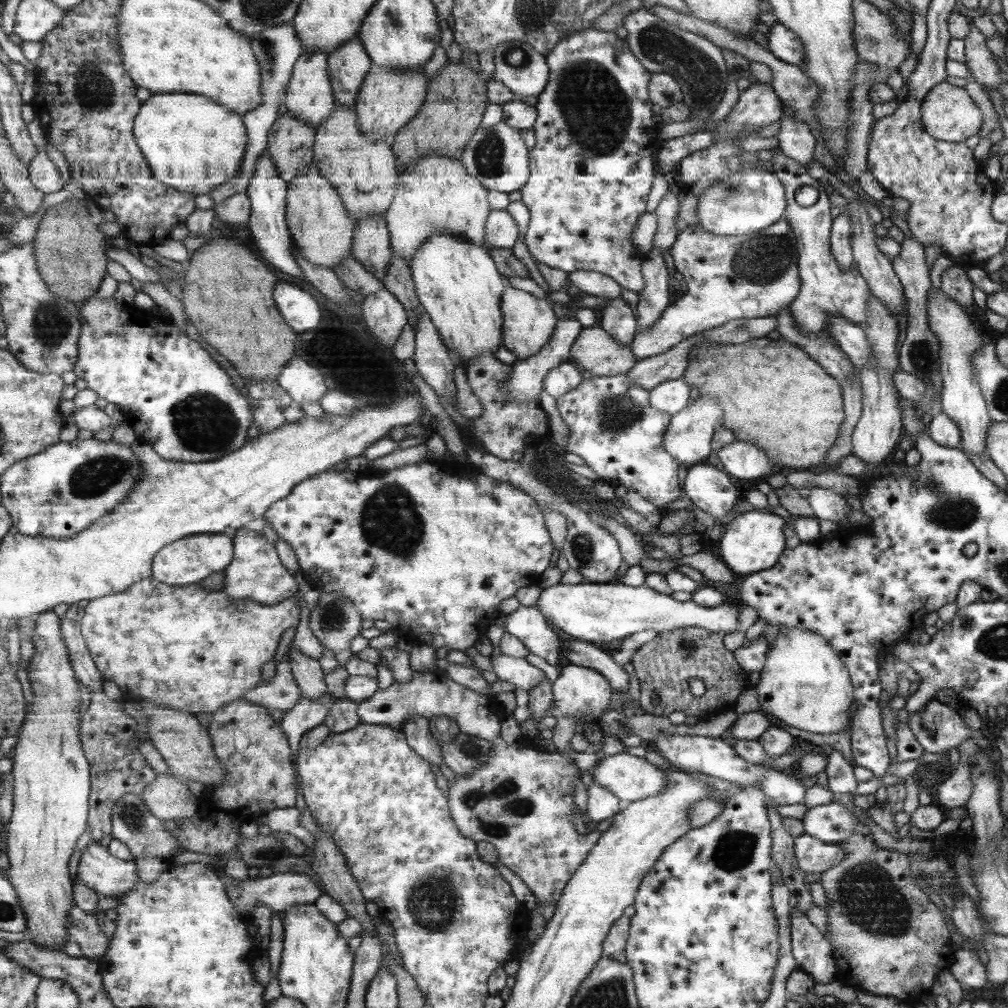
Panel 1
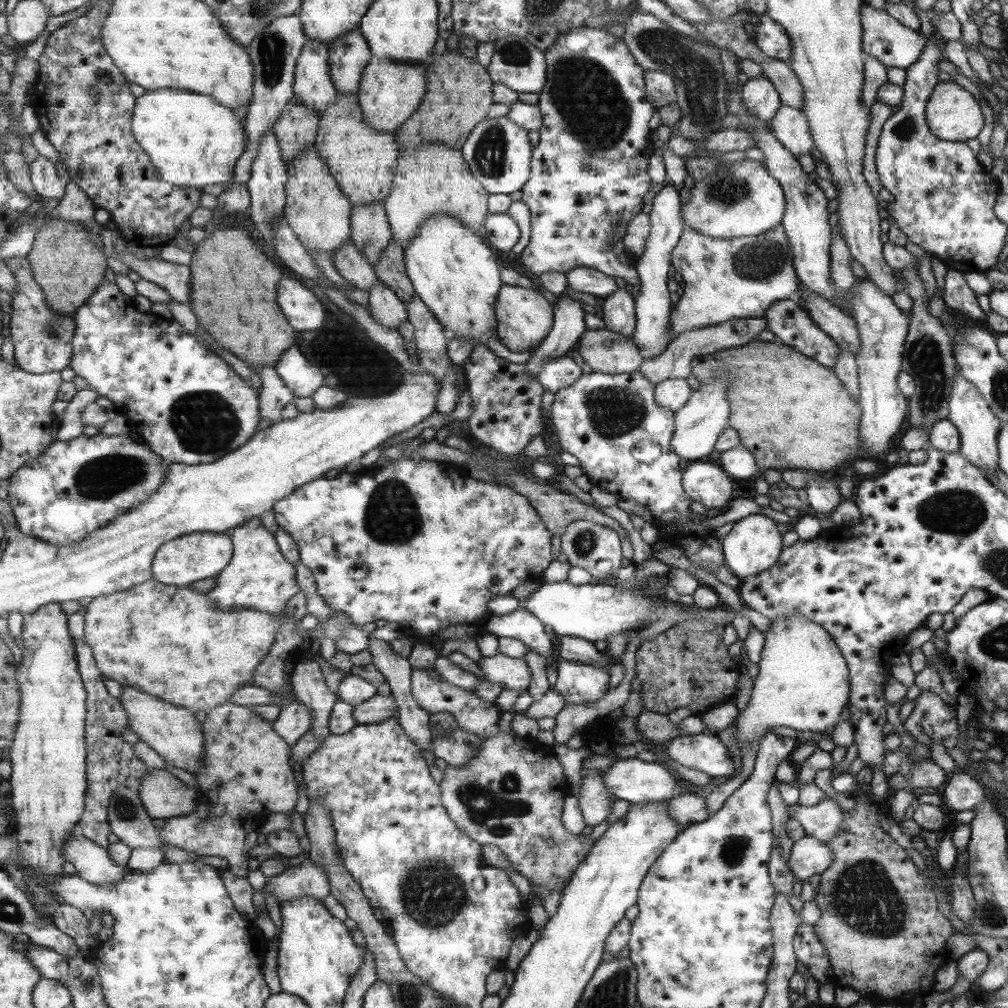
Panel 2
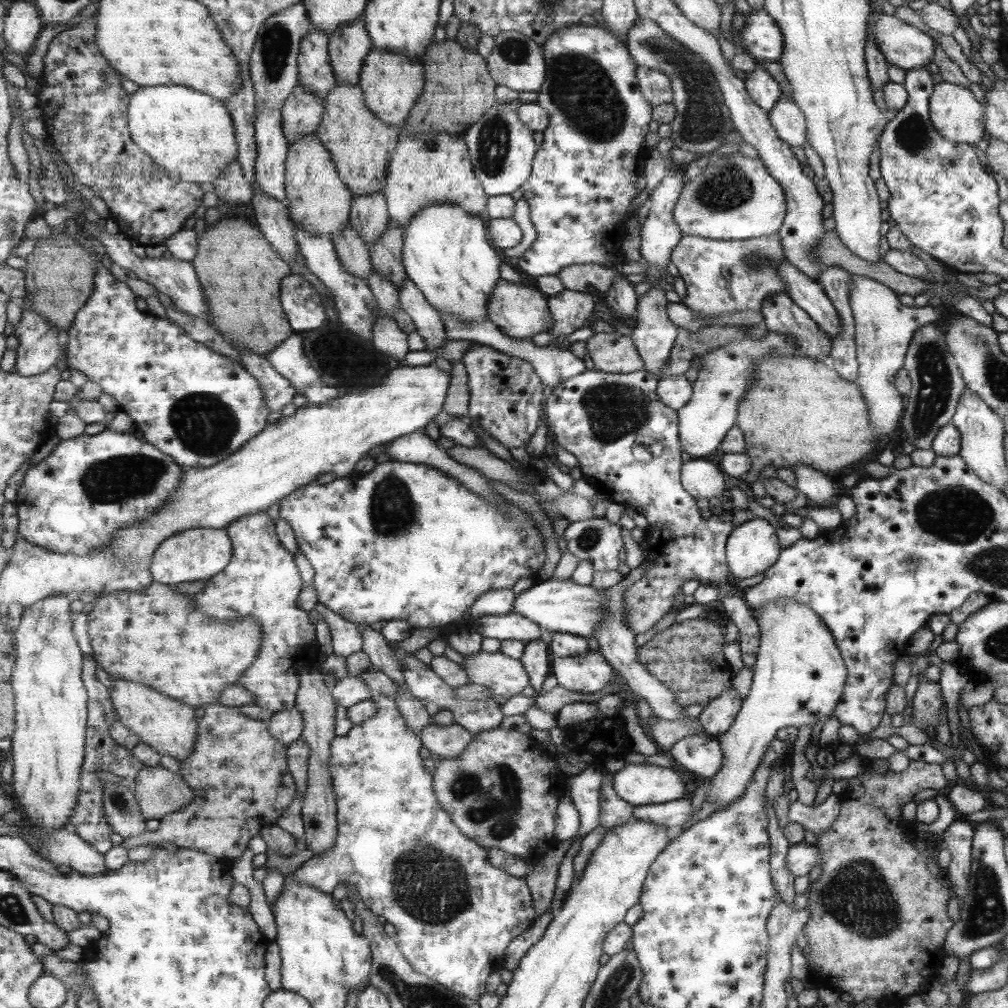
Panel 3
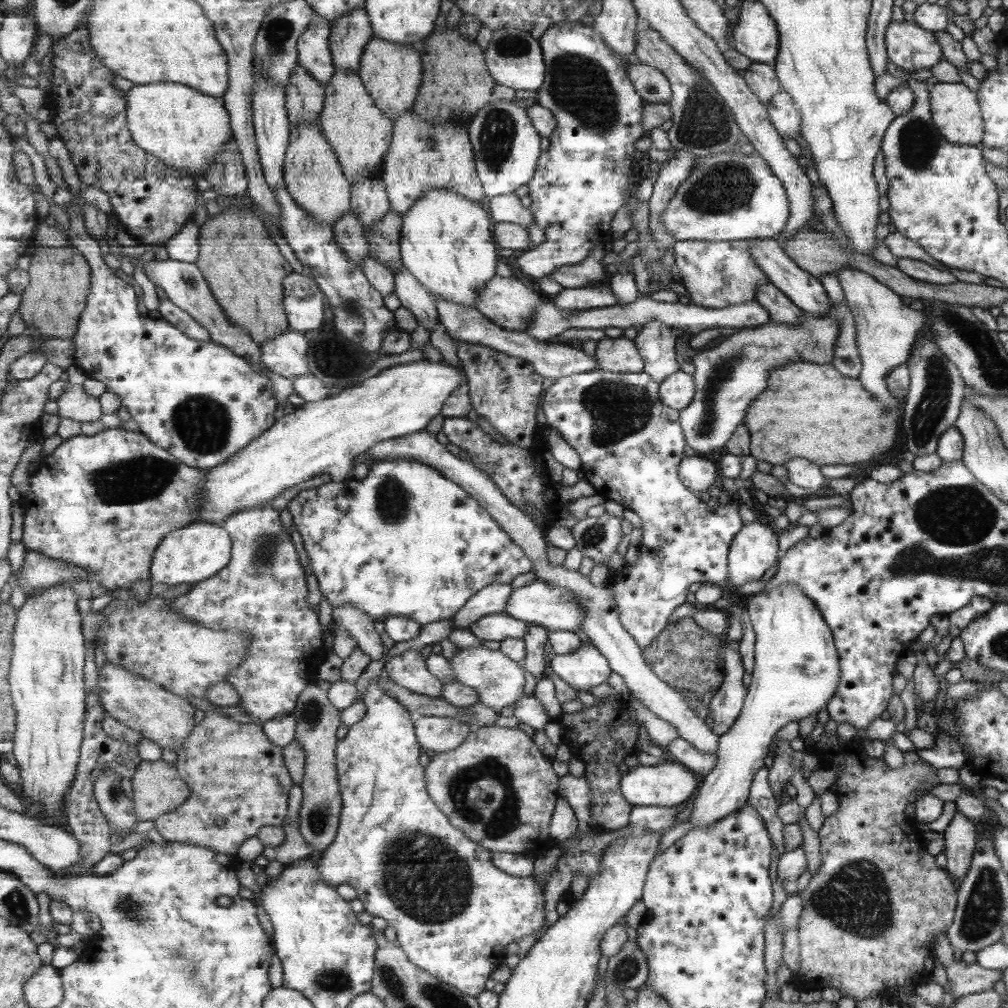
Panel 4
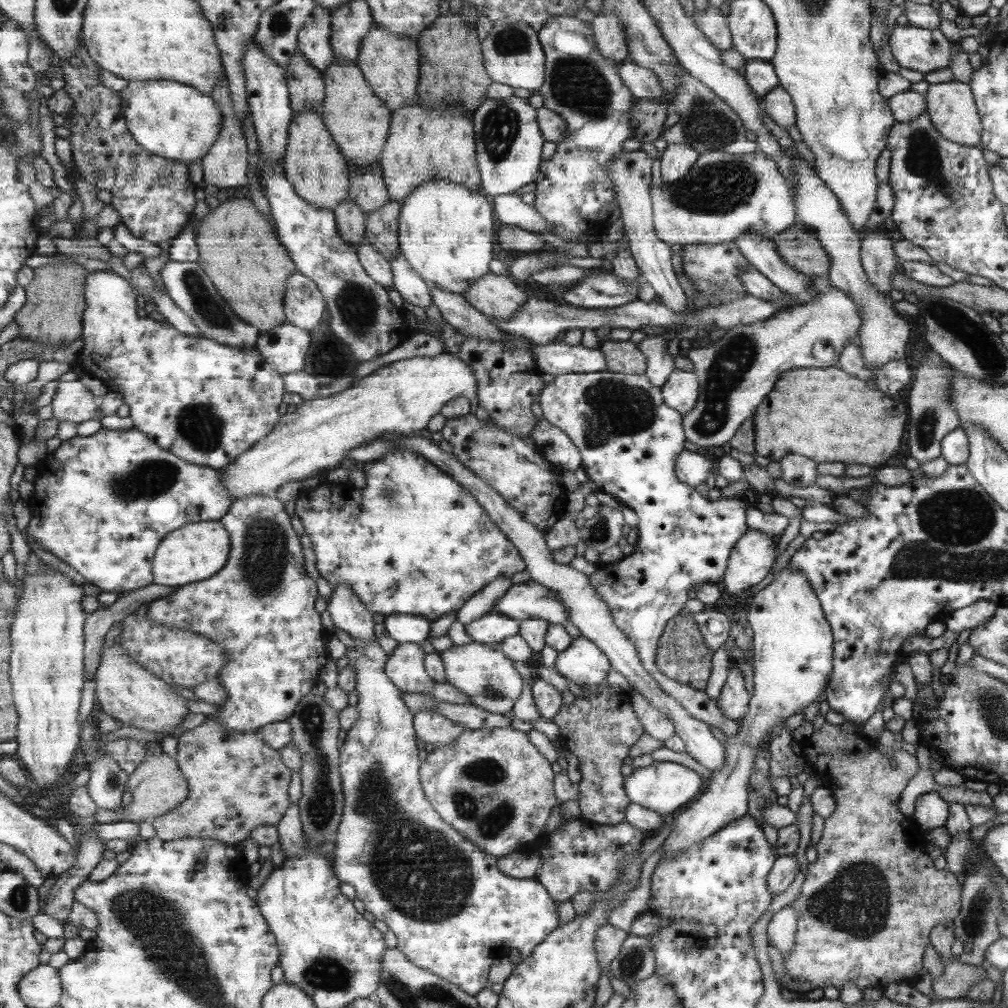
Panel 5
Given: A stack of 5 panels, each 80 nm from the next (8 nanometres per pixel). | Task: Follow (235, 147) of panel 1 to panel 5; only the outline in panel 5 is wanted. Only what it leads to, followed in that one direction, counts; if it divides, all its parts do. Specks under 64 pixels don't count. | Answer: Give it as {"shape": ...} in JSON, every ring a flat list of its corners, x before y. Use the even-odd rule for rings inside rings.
{"shape":[[170,80,133,81,125,96,124,114,129,132,141,146,160,158,186,165,202,162,224,129,220,104,188,84]]}

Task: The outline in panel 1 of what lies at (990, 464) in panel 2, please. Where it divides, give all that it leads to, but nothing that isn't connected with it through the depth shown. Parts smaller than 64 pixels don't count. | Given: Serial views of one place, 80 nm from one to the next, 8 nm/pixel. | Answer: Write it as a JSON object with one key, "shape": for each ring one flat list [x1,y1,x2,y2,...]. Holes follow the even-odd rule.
{"shape":[[930,288,926,295,927,302,925,302,925,307,927,307,927,326,938,340,937,358,939,363,939,375,941,375,941,387,943,387,943,390,940,392,940,411,948,415,948,417,960,427,960,450,965,451,965,454,973,453,975,455,986,455,987,446,984,446,984,442,987,441,987,430,988,426,991,425,991,419,988,414,988,409,986,408,984,395,981,394,980,386,976,382,972,370,974,352,980,350,980,348,984,346,984,335,973,326,969,314,963,310,964,307,957,302,953,302,953,300,948,297,948,294,944,293,944,289,933,290,933,288]]}

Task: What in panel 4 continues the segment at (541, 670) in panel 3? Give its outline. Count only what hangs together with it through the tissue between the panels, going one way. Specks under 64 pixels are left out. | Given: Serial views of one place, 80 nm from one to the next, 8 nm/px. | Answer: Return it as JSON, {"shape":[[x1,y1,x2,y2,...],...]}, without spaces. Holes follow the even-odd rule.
{"shape":[[528,623,528,630,524,634,523,642,525,656,522,658,522,665,529,674,538,681,543,679,546,674,548,655,545,652,545,642,548,641,548,631,543,626]]}

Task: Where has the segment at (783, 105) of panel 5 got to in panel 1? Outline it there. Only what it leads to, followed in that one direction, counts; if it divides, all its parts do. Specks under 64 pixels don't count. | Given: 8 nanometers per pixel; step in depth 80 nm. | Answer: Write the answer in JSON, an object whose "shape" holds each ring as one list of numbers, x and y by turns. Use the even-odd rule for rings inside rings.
{"shape":[[787,115,780,116,781,128,775,136,778,149,791,160,806,166,813,159,815,138,811,135,809,125]]}

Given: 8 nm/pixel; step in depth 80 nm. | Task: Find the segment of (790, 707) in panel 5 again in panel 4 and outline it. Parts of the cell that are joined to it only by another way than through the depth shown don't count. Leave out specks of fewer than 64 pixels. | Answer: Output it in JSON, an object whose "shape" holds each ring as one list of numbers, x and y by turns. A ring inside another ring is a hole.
{"shape":[[780,584,768,592,759,592,743,599,746,613,755,631,754,667,751,680,739,716,725,734,718,736,717,756,713,770,703,780,703,785,694,794,689,818,692,818,691,829,698,829,711,824,728,814,739,810,748,802,748,794,753,778,761,767,765,766,771,756,771,748,776,734,789,722,798,723,817,715,821,708,828,706,841,681,839,654,835,639,828,623,817,610,816,603,809,600,794,584]]}

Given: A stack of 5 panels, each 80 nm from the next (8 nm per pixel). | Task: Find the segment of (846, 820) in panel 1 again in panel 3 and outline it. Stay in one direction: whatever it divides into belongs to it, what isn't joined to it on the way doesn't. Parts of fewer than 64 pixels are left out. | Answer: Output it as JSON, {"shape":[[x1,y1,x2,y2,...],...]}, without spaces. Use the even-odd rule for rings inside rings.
{"shape":[[833,793,816,806,805,806,797,801,790,801,788,806,789,822,800,824,807,832,816,835,827,830,839,813,840,800]]}

